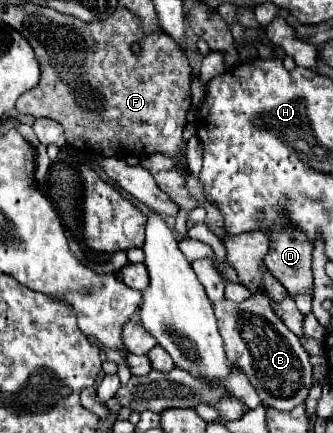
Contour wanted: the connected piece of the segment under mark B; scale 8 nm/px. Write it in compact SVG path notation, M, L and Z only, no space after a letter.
M257 291L243 303L231 303L229 299L223 299L213 307L219 333L225 341L227 361L245 371L263 405L275 407L277 411L291 411L299 403L305 403L311 389L313 371L309 355L303 351L299 337L289 331L287 325L283 325L283 321L271 311L271 301L265 297L265 293Z

